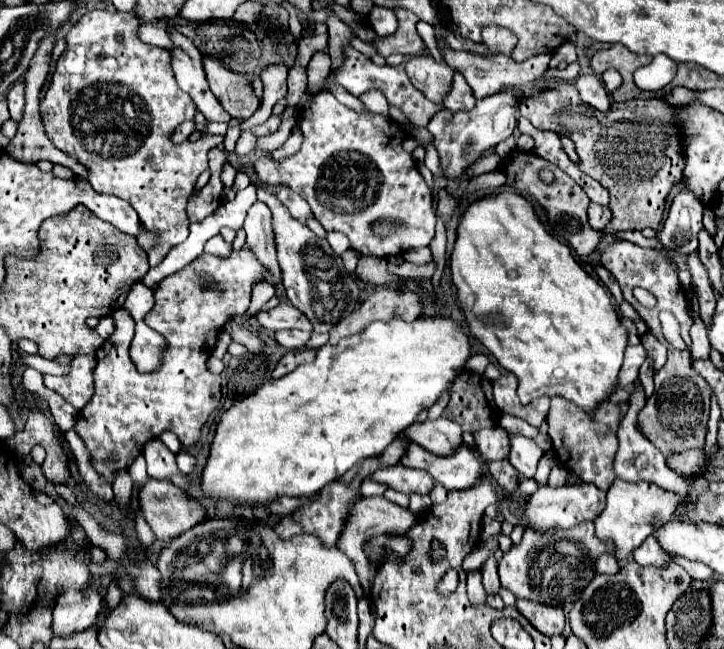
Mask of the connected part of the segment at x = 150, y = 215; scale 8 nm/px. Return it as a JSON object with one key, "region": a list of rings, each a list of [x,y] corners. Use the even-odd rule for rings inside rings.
{"region":[[[94,9],[84,14],[65,37],[68,48],[56,64],[52,82],[40,102],[40,114],[46,136],[58,150],[74,156],[88,170],[86,180],[92,188],[100,194],[114,194],[130,202],[144,228],[156,234],[156,242],[148,250],[149,265],[154,267],[160,264],[172,246],[178,246],[188,238],[188,198],[194,192],[198,176],[208,168],[208,150],[220,146],[224,136],[204,132],[196,142],[170,142],[176,126],[194,118],[194,102],[186,92],[180,92],[172,76],[170,52],[166,48],[144,44],[138,40],[136,30],[138,18],[130,13]],[[116,34],[122,34],[124,42],[118,42]]]}

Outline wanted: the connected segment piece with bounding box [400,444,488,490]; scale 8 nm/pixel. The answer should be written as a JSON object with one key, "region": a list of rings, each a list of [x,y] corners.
{"region":[[[410,444],[408,456],[402,456],[400,464],[426,470],[446,490],[468,490],[474,488],[482,476],[486,476],[488,462],[482,456],[476,456],[470,446],[460,448],[456,456],[440,458],[432,456],[418,444]]]}

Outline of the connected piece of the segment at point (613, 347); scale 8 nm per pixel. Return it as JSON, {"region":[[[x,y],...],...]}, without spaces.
{"region":[[[496,194],[470,204],[456,234],[450,268],[462,312],[472,334],[482,340],[506,372],[518,378],[520,402],[530,404],[540,396],[562,396],[592,414],[616,390],[628,346],[628,330],[622,326],[606,290],[580,268],[566,244],[544,230],[532,204],[520,194]]]}

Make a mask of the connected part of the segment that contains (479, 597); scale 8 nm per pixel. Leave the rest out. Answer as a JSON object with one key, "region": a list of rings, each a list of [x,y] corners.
{"region":[[[470,572],[468,574],[468,598],[472,604],[484,604],[486,602],[486,590],[482,586],[482,576],[480,572]]]}

